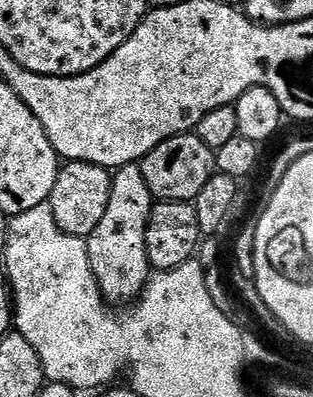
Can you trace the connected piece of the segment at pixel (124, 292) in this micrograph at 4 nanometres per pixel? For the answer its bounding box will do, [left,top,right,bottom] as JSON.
[86,164,156,299]

